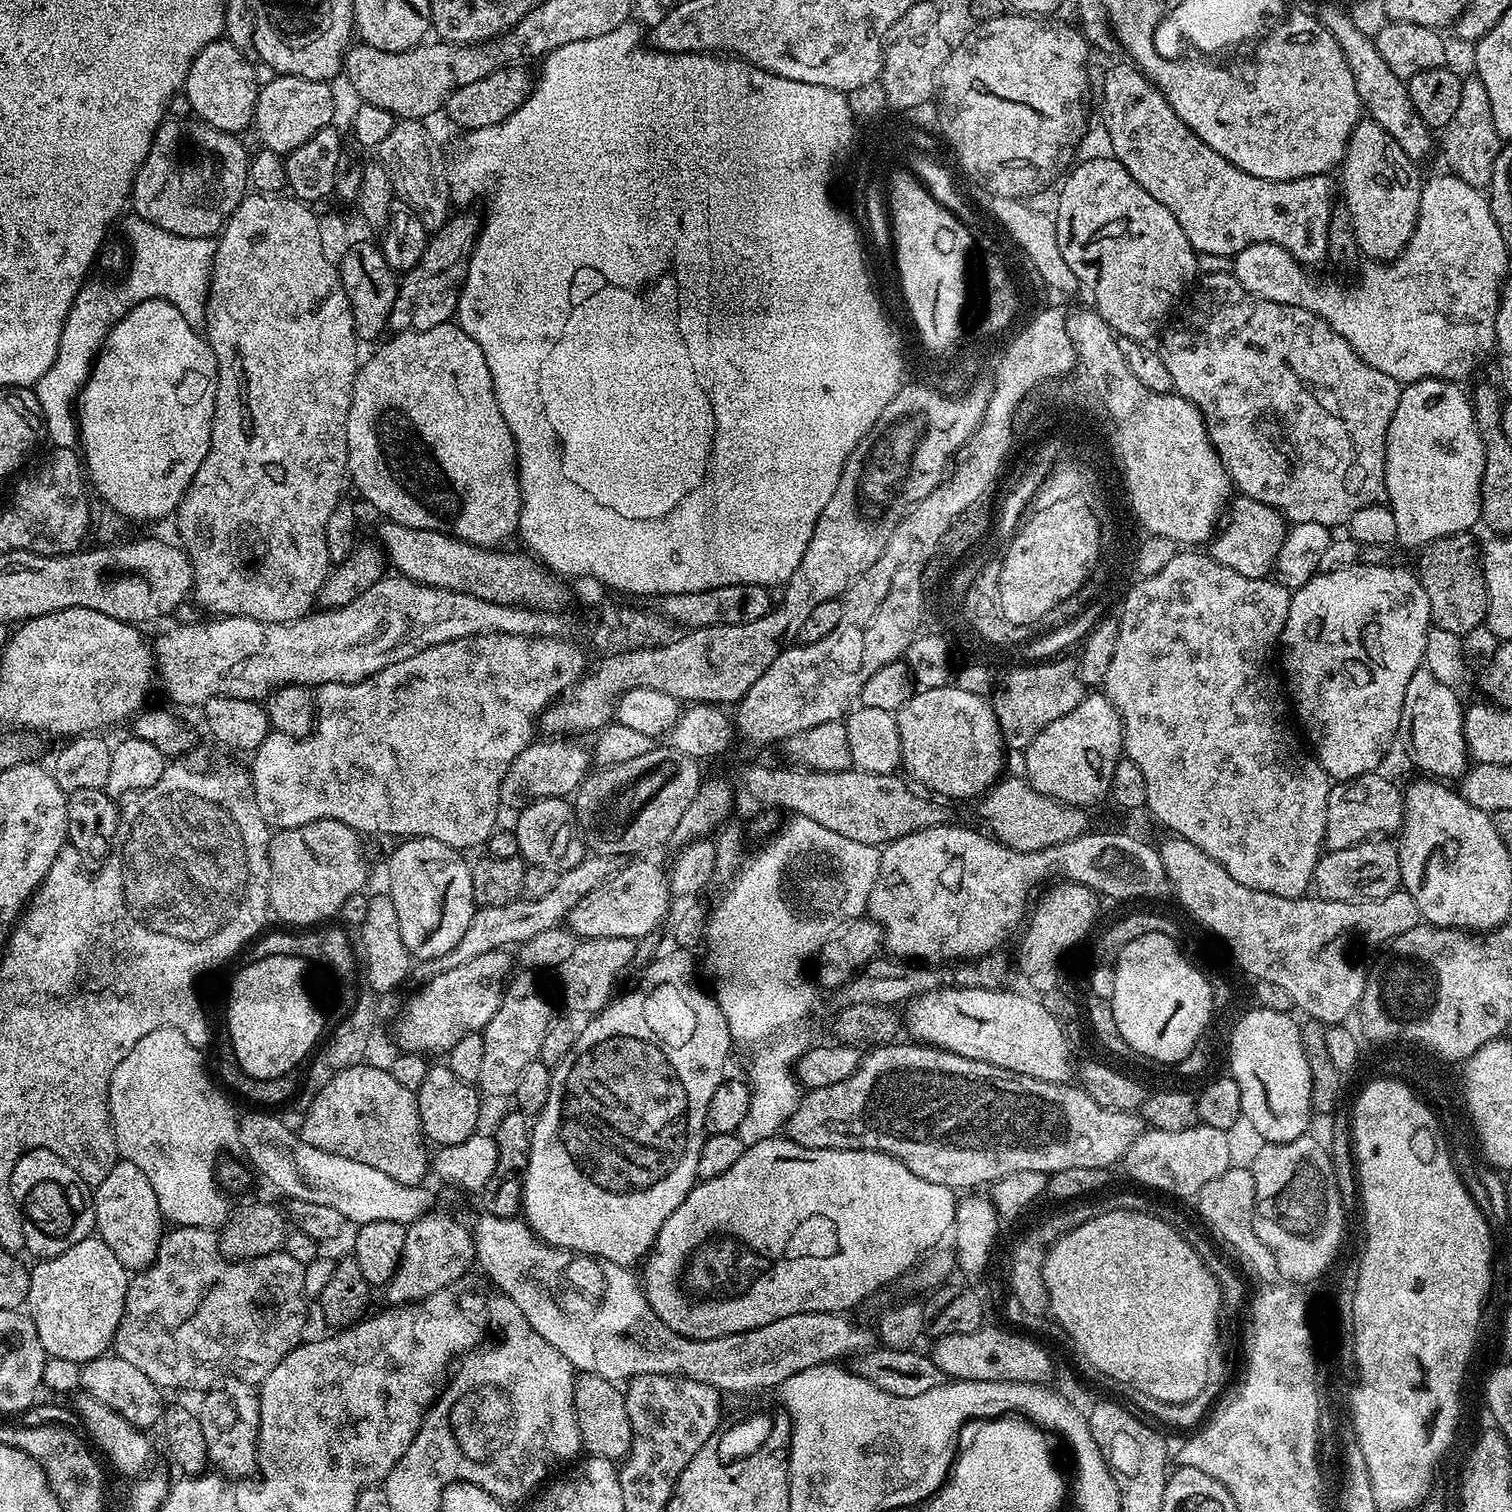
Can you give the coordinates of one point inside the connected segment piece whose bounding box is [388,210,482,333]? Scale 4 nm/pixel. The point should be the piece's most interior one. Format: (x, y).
(426, 296)

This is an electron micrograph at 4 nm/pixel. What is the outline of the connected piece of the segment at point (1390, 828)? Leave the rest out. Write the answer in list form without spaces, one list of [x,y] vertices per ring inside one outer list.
[[[1383,771],[1367,772],[1349,780],[1333,783],[1328,799],[1328,824],[1325,847],[1331,852],[1352,848],[1363,840],[1381,834],[1399,833],[1404,825],[1404,793],[1401,785],[1387,780]]]

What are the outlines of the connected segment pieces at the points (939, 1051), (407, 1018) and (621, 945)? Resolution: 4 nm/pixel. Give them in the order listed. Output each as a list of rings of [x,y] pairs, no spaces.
[[[919,1042],[900,1044],[882,1044],[863,1053],[860,1065],[845,1080],[834,1082],[825,1088],[813,1088],[805,1091],[800,1098],[800,1105],[794,1110],[786,1125],[787,1139],[794,1141],[798,1146],[807,1148],[869,1148],[875,1152],[885,1152],[898,1158],[918,1178],[926,1178],[926,1182],[938,1182],[938,1186],[946,1186],[953,1190],[972,1190],[975,1184],[991,1185],[1006,1174],[1014,1174],[1022,1170],[1034,1170],[1051,1174],[1067,1170],[1071,1167],[1102,1167],[1111,1169],[1123,1161],[1126,1150],[1138,1138],[1142,1131],[1142,1120],[1136,1112],[1119,1112],[1106,1110],[1106,1106],[1098,1106],[1094,1098],[1090,1098],[1079,1086],[1071,1083],[1055,1084],[1038,1078],[1030,1078],[1026,1074],[1018,1074],[1010,1070],[1002,1070],[998,1066],[990,1066],[986,1062],[978,1062],[970,1058],[962,1058],[958,1054],[948,1052],[944,1048],[933,1048]]]
[[[504,950],[478,954],[478,958],[470,958],[470,962],[454,966],[454,970],[446,970],[423,981],[420,989],[409,998],[408,1009],[396,1020],[395,1047],[405,1052],[444,1054],[454,1046],[454,1042],[458,1042],[458,1038],[464,1038],[471,1032],[483,1032],[490,1018],[498,1014],[506,981],[513,975],[512,960],[508,954]]]
[[[598,938],[577,943],[574,954],[566,958],[558,969],[560,975],[560,996],[572,1012],[595,1014],[608,1003],[612,983],[616,975],[632,960],[638,947],[637,941],[626,938]]]

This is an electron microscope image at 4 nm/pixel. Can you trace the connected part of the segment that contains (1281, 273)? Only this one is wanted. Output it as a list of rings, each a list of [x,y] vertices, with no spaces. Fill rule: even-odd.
[[[1451,174],[1445,176],[1432,176],[1423,181],[1420,189],[1420,209],[1418,210],[1418,219],[1416,219],[1416,229],[1410,238],[1410,242],[1405,246],[1404,251],[1393,260],[1387,262],[1368,262],[1365,268],[1361,270],[1360,277],[1353,284],[1315,284],[1308,280],[1305,265],[1299,264],[1282,246],[1271,244],[1270,242],[1258,242],[1246,246],[1240,252],[1235,253],[1233,262],[1230,265],[1231,271],[1238,278],[1238,282],[1250,294],[1254,294],[1263,300],[1278,302],[1286,306],[1298,306],[1302,310],[1310,310],[1318,318],[1322,318],[1346,342],[1350,347],[1360,355],[1366,363],[1374,366],[1374,370],[1382,370],[1382,374],[1390,374],[1390,378],[1400,381],[1401,385],[1412,384],[1416,380],[1451,380],[1453,382],[1464,382],[1467,376],[1472,376],[1476,372],[1476,367],[1484,359],[1493,355],[1496,346],[1496,311],[1500,305],[1500,287],[1504,284],[1508,272],[1509,249],[1504,246],[1504,239],[1500,233],[1500,227],[1492,218],[1490,200],[1481,189],[1470,186],[1462,182],[1462,178]]]

